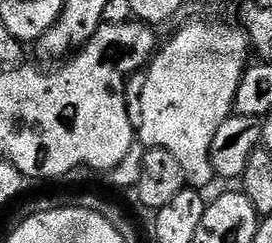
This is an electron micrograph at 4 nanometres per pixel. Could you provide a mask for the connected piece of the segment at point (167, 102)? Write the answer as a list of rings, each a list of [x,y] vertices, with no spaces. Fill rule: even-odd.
[[[190,23],[187,27],[180,28],[167,43],[165,40],[145,68],[146,80],[138,95],[138,107],[136,103],[136,135],[141,146],[147,149],[168,149],[168,153],[172,153],[180,161],[187,184],[195,189],[206,189],[210,182],[215,182],[210,156],[212,141],[220,130],[220,125],[224,125],[224,121],[234,111],[236,91],[240,89],[240,81],[252,59],[249,34],[235,23]]]

